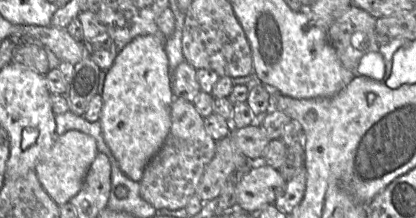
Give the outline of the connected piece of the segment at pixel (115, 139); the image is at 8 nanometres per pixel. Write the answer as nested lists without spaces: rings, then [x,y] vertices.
[[[140,35],[132,39],[117,54],[112,66],[107,70],[101,96],[103,106],[99,122],[104,140],[121,171],[131,180],[140,182],[146,165],[162,147],[171,126],[171,105],[174,93],[169,61],[161,40],[154,35]]]

